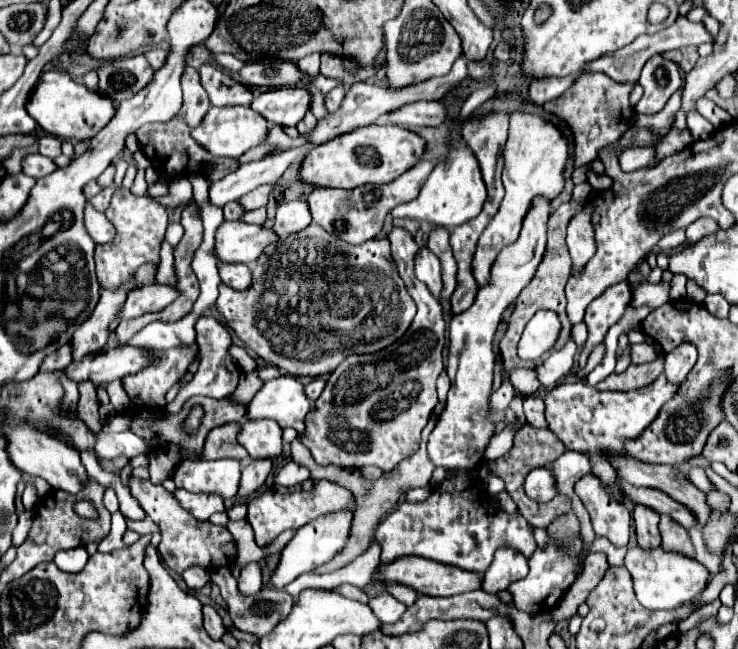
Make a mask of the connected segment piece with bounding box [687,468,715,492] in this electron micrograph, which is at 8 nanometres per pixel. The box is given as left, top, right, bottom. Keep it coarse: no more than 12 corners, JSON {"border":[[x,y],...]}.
{"border":[[701,468],[689,470],[693,486],[711,492],[713,484],[707,480]]}

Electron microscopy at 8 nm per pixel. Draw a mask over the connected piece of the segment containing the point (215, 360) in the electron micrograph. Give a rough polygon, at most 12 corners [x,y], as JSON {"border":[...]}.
{"border":[[215,316],[197,320],[199,370],[165,408],[195,394],[231,396],[241,372],[231,334]]}

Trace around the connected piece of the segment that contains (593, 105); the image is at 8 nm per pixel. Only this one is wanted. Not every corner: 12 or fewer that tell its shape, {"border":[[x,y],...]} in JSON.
{"border":[[601,72],[543,106],[591,164],[635,124],[631,84]]}

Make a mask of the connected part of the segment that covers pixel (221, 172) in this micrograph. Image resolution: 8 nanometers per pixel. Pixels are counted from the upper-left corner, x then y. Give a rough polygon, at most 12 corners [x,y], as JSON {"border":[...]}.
{"border":[[183,72],[183,106],[171,122],[135,132],[167,178],[213,162],[211,182],[237,168],[213,158],[189,134],[209,106],[199,72]]}

